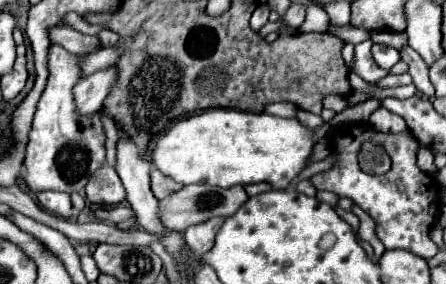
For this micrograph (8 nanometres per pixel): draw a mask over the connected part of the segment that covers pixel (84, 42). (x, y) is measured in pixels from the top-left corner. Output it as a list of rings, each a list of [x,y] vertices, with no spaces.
[[[56,27],[50,31],[50,37],[52,37],[52,43],[56,43],[56,45],[60,45],[66,51],[76,53],[76,55],[92,53],[92,51],[98,51],[102,47],[98,37],[84,35],[72,27]]]

